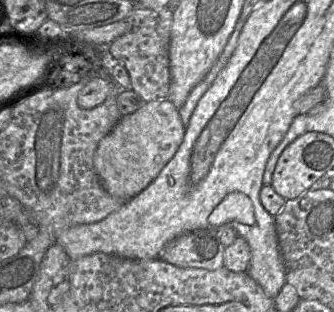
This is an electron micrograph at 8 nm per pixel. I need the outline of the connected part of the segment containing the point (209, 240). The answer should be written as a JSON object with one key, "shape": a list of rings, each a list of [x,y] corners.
{"shape":[[[218,227],[188,231],[170,241],[161,251],[160,258],[179,268],[201,268],[209,271],[224,267],[225,246],[221,243]]]}

